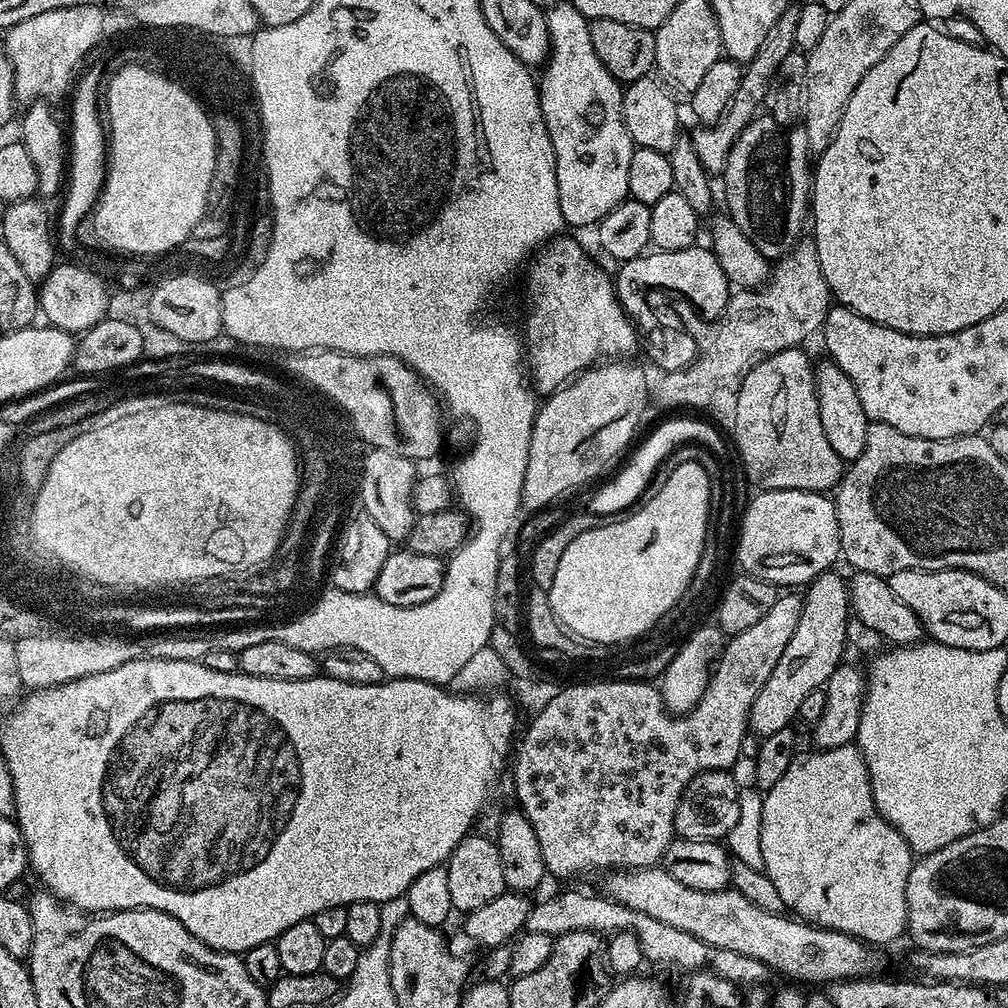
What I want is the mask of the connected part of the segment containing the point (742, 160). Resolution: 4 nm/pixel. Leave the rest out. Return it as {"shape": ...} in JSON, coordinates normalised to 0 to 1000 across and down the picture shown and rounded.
{"shape":[[[761,113],[751,114],[732,133],[724,153],[720,157],[720,165],[716,172],[718,178],[718,198],[722,201],[721,213],[732,220],[732,228],[752,244],[752,248],[764,260],[769,260],[779,254],[791,240],[796,237],[800,219],[804,214],[804,148],[800,129],[796,125],[786,125],[779,128],[768,121]]]}

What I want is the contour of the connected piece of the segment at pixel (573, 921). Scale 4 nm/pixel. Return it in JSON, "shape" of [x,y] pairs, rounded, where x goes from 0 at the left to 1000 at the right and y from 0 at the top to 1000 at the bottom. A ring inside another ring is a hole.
{"shape":[[[556,885],[545,893],[528,897],[524,908],[523,924],[554,930],[563,925],[590,925],[592,927],[610,927],[612,925],[628,925],[637,938],[640,953],[647,956],[664,956],[667,960],[676,960],[679,966],[686,966],[704,957],[705,963],[717,972],[723,972],[731,978],[754,978],[764,968],[764,961],[756,954],[744,950],[740,946],[728,946],[728,942],[705,940],[700,935],[681,927],[681,923],[673,923],[669,919],[661,919],[661,915],[653,915],[653,911],[645,911],[645,907],[637,907],[633,903],[625,903],[612,893],[603,892],[602,888],[586,889],[583,885]]]}

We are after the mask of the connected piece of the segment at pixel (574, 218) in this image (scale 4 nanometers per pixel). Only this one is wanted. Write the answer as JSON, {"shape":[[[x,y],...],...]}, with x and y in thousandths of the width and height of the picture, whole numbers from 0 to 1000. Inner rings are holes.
{"shape":[[[566,2],[549,3],[543,9],[544,33],[548,43],[548,52],[539,64],[540,72],[534,75],[538,117],[550,145],[550,161],[554,177],[554,200],[558,204],[558,216],[561,223],[579,226],[582,222],[594,223],[605,208],[609,208],[618,198],[624,197],[625,157],[628,142],[617,117],[617,97],[619,87],[597,65],[593,54],[589,54],[589,45],[585,42],[585,23],[582,16],[571,9]]]}

